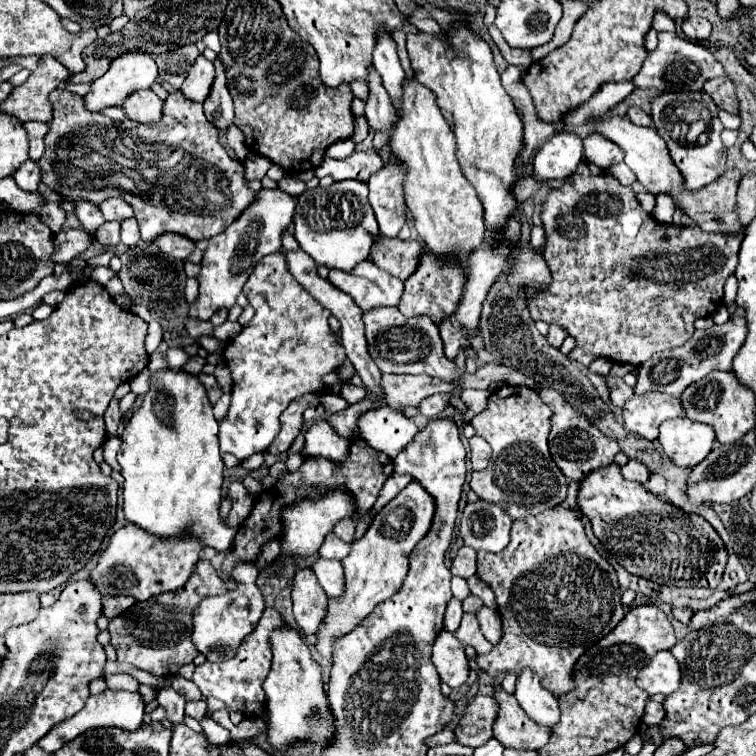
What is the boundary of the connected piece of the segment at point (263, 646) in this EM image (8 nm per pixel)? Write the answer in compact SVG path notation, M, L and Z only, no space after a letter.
M265 608L257 628L243 640L243 644L239 646L237 654L231 660L225 660L225 662L219 662L219 664L205 662L205 664L197 666L191 680L197 684L201 694L205 698L219 698L231 710L239 710L245 716L261 716L265 712L265 708L267 708L263 682L265 682L265 678L269 674L269 668L271 668L269 634L271 634L273 628L279 628L281 624L283 624L281 614L275 612L273 608Z

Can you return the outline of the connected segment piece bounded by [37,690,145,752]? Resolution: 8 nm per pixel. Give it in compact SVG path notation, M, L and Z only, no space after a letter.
M105 690L97 696L91 696L87 700L85 708L81 712L77 712L73 718L67 718L67 720L63 720L63 724L57 724L55 728L51 728L51 732L47 732L47 736L43 736L43 740L39 740L37 746L47 750L47 752L57 752L59 748L63 748L63 744L67 744L75 736L83 734L85 730L101 728L101 726L117 726L117 728L123 728L123 730L135 730L143 722L143 716L145 716L145 704L143 704L143 698L137 692Z

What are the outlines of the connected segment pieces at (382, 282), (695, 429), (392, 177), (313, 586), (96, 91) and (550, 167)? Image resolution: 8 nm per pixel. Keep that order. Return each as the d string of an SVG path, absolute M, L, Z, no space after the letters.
M365 260L355 268L355 272L335 272L329 270L327 280L349 294L361 310L371 310L377 306L397 306L403 294L403 282L381 268L371 260Z
M679 416L659 426L657 440L673 464L693 468L715 446L715 432L707 424L691 422L685 416Z
M387 162L369 178L369 202L375 210L379 230L387 238L397 238L405 224L405 182L407 166L403 162Z
M311 568L297 570L293 580L293 614L297 626L305 634L315 634L319 620L323 620L323 612L327 612L327 594L319 588L315 574Z
M131 52L115 58L109 70L91 82L91 90L85 94L83 104L89 112L101 112L107 106L121 106L127 96L137 90L149 88L157 78L157 66L153 56Z
M557 132L535 154L535 174L545 180L567 178L583 158L583 142L575 132Z

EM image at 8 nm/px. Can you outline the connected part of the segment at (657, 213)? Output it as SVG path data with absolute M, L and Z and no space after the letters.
M661 194L656 197L656 205L652 216L661 224L671 224L675 212L673 200L668 194Z

